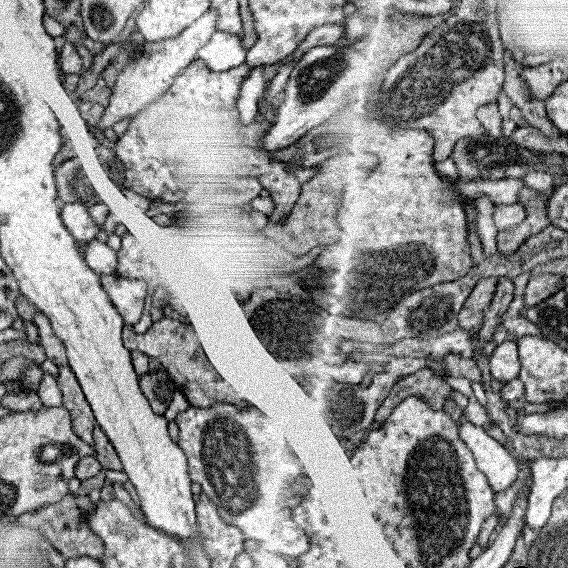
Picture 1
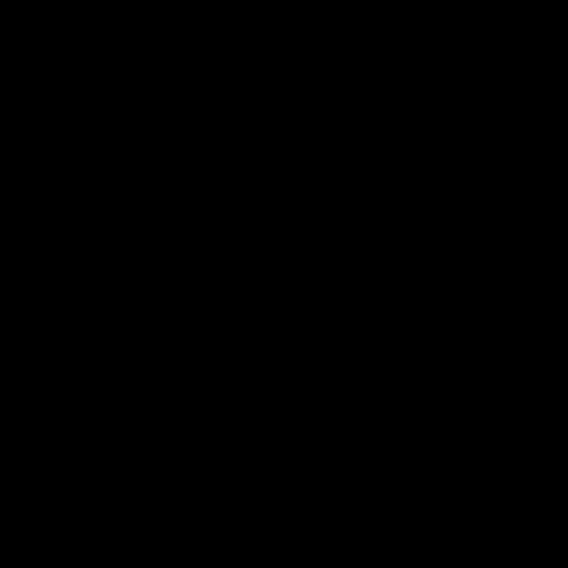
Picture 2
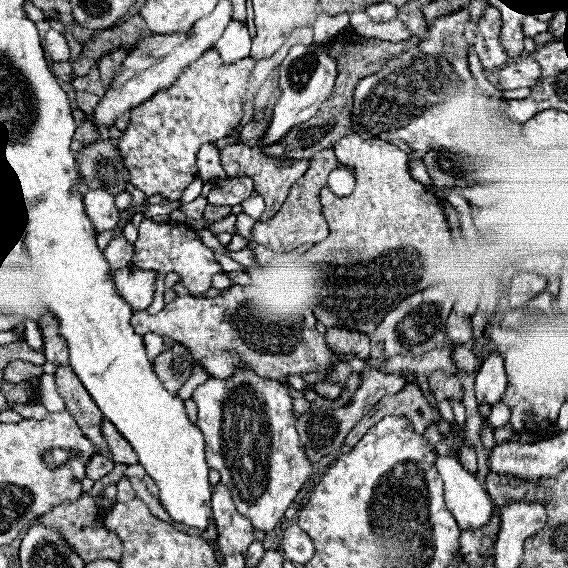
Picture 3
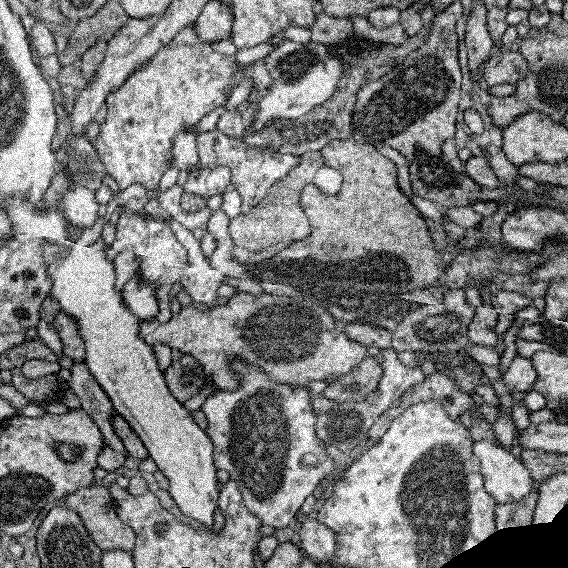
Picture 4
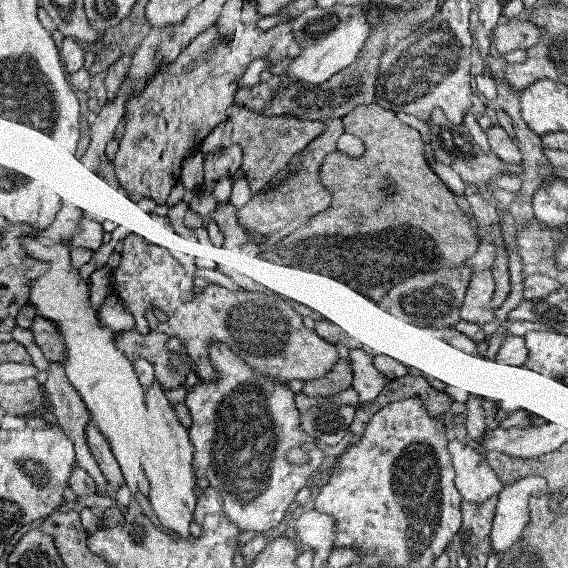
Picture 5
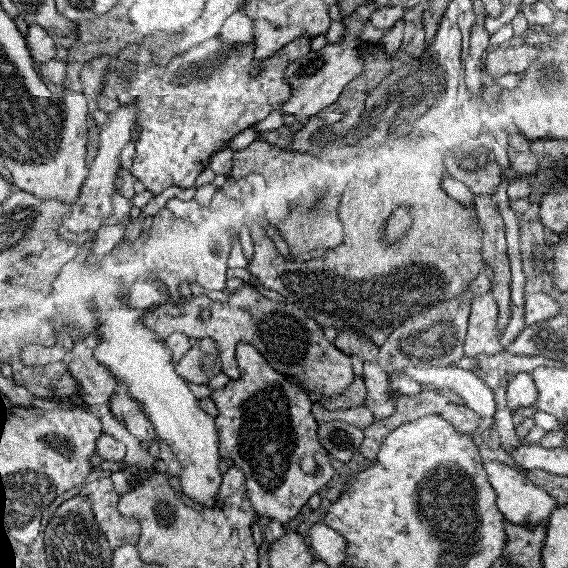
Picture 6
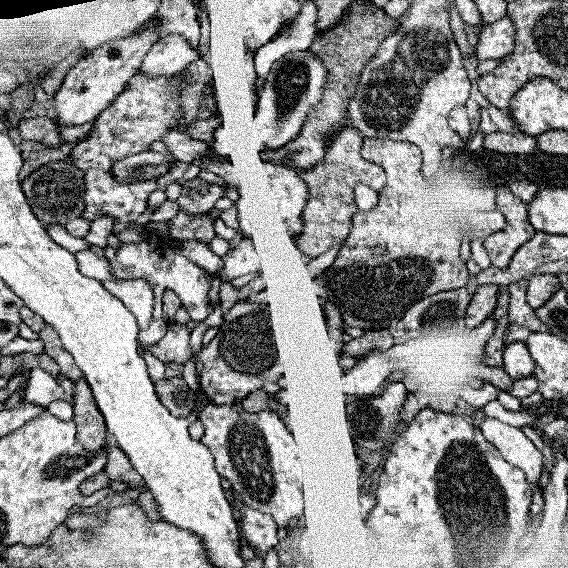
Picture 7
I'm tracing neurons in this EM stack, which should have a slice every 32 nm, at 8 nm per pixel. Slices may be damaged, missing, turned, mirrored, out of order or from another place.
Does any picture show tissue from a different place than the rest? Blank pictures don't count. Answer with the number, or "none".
none

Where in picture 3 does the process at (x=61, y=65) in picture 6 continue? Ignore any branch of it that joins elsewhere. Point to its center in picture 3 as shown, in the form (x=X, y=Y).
(x=62, y=70)

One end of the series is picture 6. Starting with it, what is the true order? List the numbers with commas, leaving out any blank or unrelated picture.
6, 5, 4, 3, 1, 7

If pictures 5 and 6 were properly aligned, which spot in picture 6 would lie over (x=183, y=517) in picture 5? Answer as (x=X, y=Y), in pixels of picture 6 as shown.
(x=210, y=494)

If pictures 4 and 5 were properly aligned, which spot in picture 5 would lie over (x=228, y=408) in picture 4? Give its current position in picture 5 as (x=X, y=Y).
(x=212, y=405)

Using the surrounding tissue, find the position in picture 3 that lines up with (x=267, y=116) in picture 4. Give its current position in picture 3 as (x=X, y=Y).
(x=282, y=122)

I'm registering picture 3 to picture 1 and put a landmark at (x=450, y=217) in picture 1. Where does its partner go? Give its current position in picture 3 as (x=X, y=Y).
(x=429, y=219)

